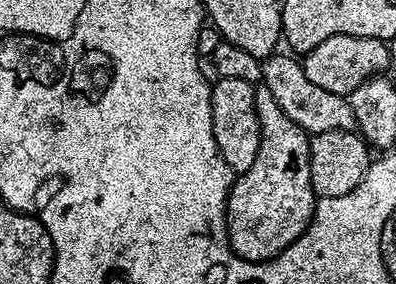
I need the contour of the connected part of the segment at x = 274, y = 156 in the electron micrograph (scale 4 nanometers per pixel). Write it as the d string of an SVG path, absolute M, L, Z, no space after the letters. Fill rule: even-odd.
M265 86L255 87L255 108L261 133L257 161L231 184L225 222L231 250L241 259L262 263L281 254L305 233L315 212L317 196L309 173L311 140L307 132L281 113L281 105L277 105L273 93Z

